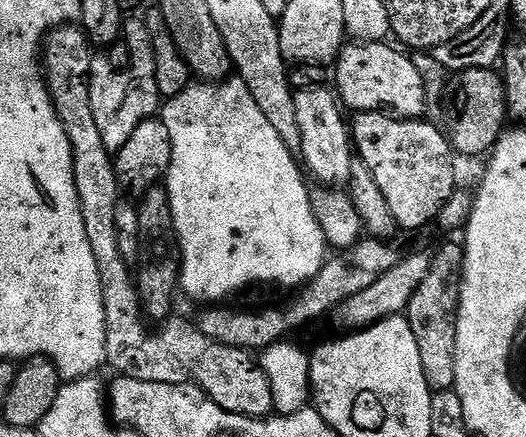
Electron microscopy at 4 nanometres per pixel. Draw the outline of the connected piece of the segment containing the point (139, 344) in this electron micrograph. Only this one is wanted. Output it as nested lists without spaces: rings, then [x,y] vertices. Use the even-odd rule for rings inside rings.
[[[80,26],[54,28],[48,33],[42,45],[44,79],[48,86],[48,93],[52,95],[58,118],[66,130],[68,141],[72,147],[74,178],[78,186],[82,218],[86,222],[86,238],[90,242],[90,250],[94,252],[94,258],[100,271],[102,294],[106,306],[106,322],[108,323],[107,363],[110,368],[112,364],[113,373],[138,378],[142,382],[166,382],[167,384],[191,384],[195,382],[212,399],[221,401],[226,410],[237,412],[243,416],[267,417],[276,406],[272,393],[272,382],[254,359],[251,351],[219,344],[214,338],[204,334],[195,323],[187,324],[184,320],[165,319],[163,321],[165,324],[157,332],[148,332],[147,326],[140,321],[142,308],[138,303],[138,289],[133,277],[124,273],[125,261],[117,255],[116,248],[114,210],[121,207],[122,189],[117,180],[113,153],[108,150],[106,143],[102,142],[102,133],[98,130],[97,123],[94,122],[94,113],[91,110],[88,75],[92,73],[93,55],[93,45],[88,43],[88,37],[84,35],[83,27]]]

